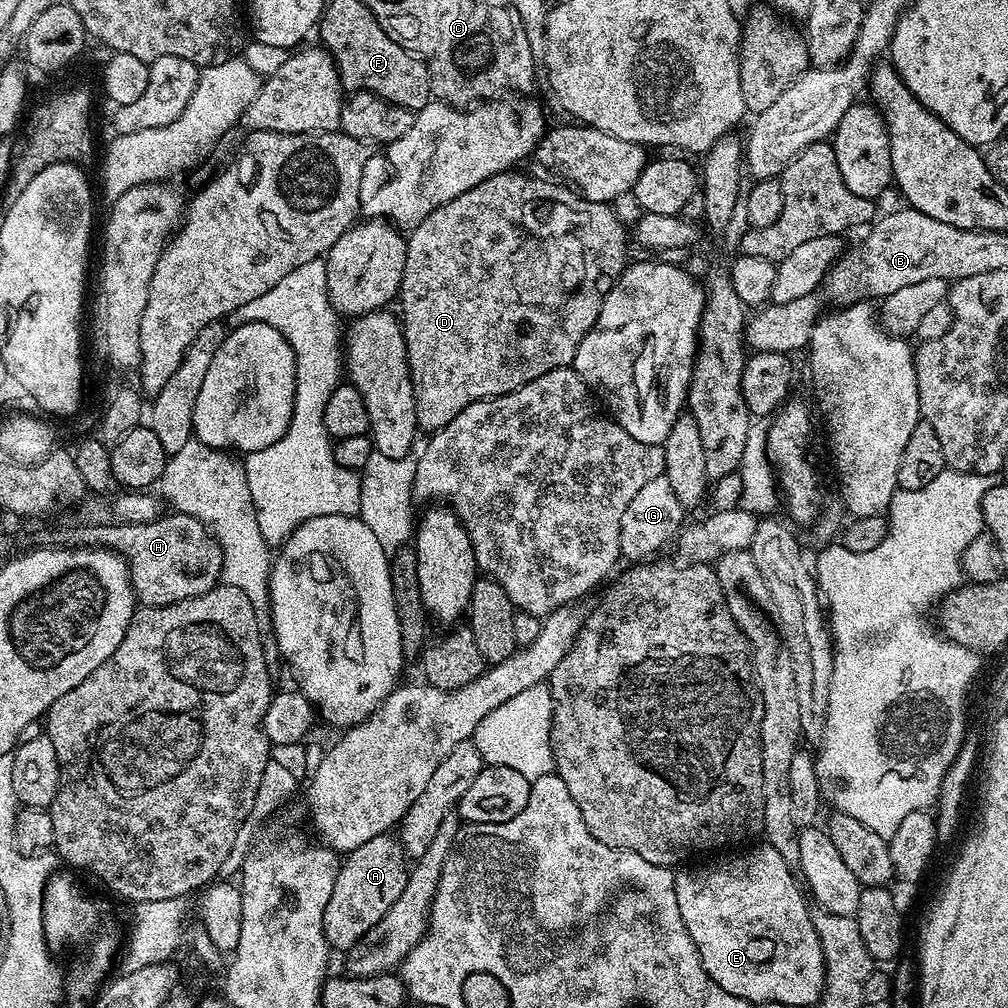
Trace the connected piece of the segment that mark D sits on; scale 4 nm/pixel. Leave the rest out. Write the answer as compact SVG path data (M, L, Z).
M520 170L499 172L486 178L486 182L478 182L478 186L466 190L466 194L458 194L458 198L438 206L438 210L434 210L431 216L407 233L406 270L402 274L398 305L400 304L399 315L402 317L404 341L408 351L412 389L416 395L416 422L423 431L425 428L425 433L431 434L446 427L459 412L466 410L466 406L474 402L510 394L534 382L534 378L542 378L542 374L550 370L569 367L574 354L578 354L578 346L594 326L606 294L616 285L616 279L623 274L629 263L630 236L629 233L628 236L624 233L626 225L616 217L611 203L599 204L587 200L582 194L572 192L567 192L564 188L540 188L538 181L524 180Z

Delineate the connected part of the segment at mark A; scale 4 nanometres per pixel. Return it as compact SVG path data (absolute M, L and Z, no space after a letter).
M392 834L370 838L370 842L362 842L358 850L341 859L338 878L334 878L334 890L330 890L330 902L326 902L324 911L324 937L329 949L355 948L371 928L382 922L386 910L398 902L408 881L410 868L404 863L404 848Z

